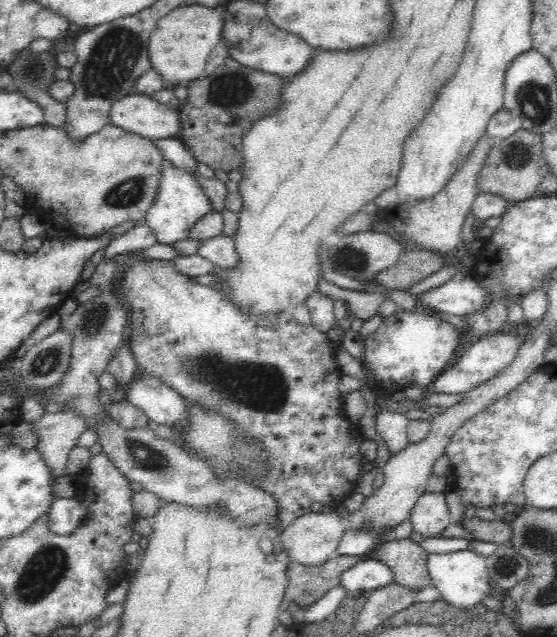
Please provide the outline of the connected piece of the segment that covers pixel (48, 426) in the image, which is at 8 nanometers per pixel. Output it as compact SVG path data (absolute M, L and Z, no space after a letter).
M59 411L41 415L29 423L29 429L36 436L35 449L45 461L51 476L62 476L65 473L67 454L85 431L85 421L75 417L71 411Z

